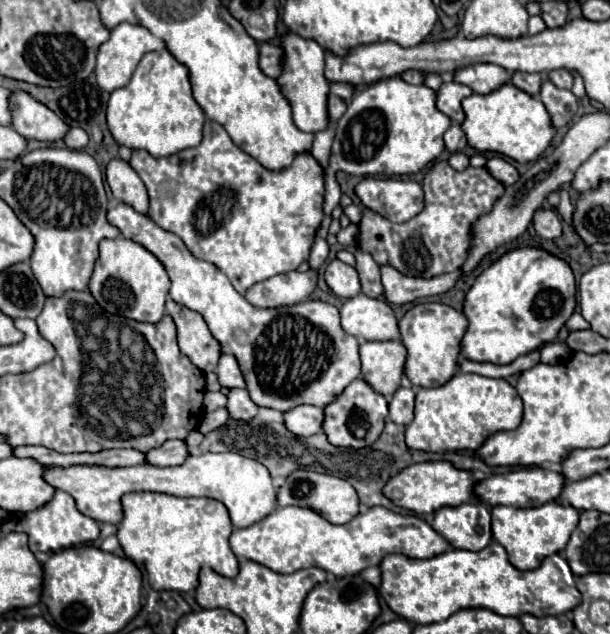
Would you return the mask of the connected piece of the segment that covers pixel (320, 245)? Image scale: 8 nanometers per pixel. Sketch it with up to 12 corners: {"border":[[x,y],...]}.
{"border":[[316,237],[310,267],[318,267],[326,261],[330,251],[324,237]]}

